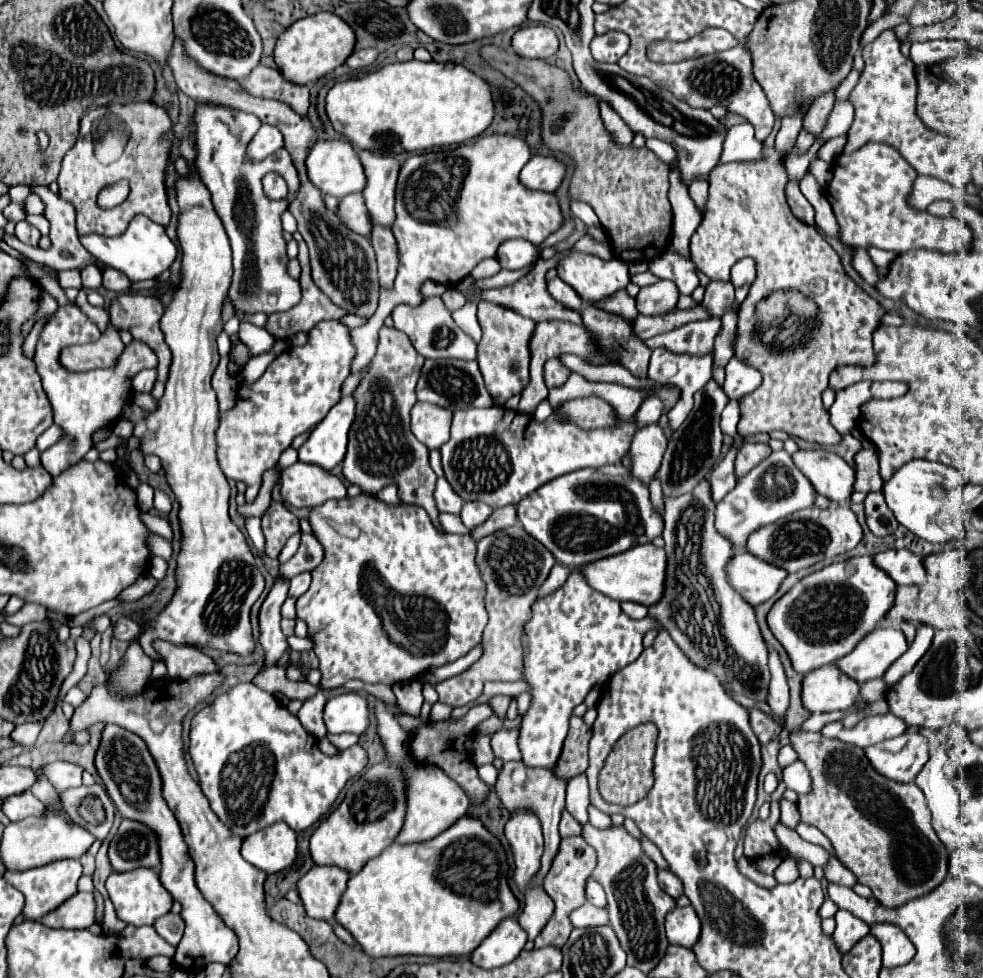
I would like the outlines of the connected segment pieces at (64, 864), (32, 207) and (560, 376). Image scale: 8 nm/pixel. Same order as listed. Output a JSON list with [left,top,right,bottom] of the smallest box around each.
[[4,859,82,921],[24,193,44,215],[544,359,570,387]]

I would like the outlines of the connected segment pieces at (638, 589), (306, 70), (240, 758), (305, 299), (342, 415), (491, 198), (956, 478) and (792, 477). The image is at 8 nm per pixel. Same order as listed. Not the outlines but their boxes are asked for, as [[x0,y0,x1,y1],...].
[[582,543,666,607],[274,13,356,85],[190,683,366,837],[266,241,348,339],[298,395,356,471],[351,135,564,373],[884,461,964,543],[716,449,816,547]]

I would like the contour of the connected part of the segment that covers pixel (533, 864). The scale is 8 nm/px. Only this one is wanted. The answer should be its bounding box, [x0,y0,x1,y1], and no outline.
[504,811,544,891]

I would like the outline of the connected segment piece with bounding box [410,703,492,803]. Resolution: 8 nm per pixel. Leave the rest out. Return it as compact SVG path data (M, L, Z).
M482 703L482 705L474 705L466 717L462 717L460 721L440 721L440 723L424 723L412 737L410 741L410 751L412 755L420 761L420 763L426 763L426 765L436 765L440 767L442 771L446 771L448 777L452 777L464 791L466 795L470 797L472 803L480 803L486 793L488 793L488 785L484 785L476 773L476 767L470 763L470 757L468 757L468 751L466 751L466 739L472 735L472 731L476 729L476 725L484 719L492 717L492 707L488 707L488 703Z

